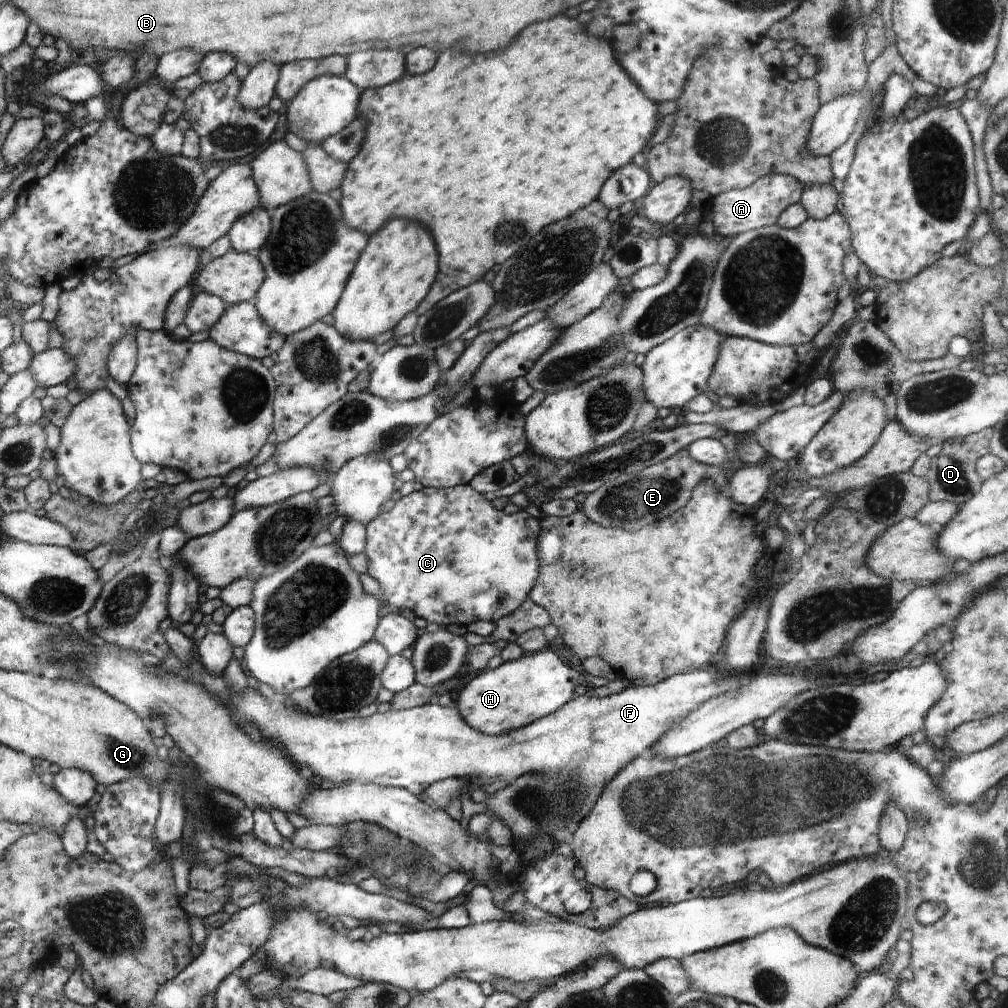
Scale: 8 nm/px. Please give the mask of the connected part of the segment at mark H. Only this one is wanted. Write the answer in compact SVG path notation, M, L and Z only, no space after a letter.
M544 650L532 654L524 654L518 660L506 661L495 669L486 668L461 690L454 706L461 717L480 732L487 735L501 735L520 727L532 724L538 719L555 713L566 702L574 698L574 688L579 684L580 673L566 665L553 651Z

